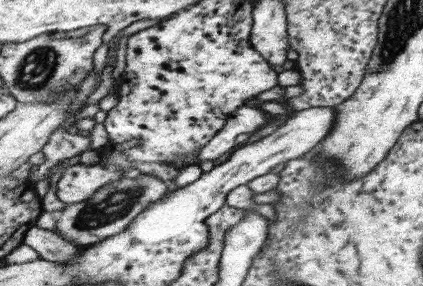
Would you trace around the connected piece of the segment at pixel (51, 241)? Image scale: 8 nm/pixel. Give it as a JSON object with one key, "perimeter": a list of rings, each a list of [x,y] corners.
{"perimeter":[[[37,226],[31,227],[27,231],[23,243],[36,249],[42,258],[51,262],[70,262],[81,250],[79,245],[66,241],[54,230]]]}

